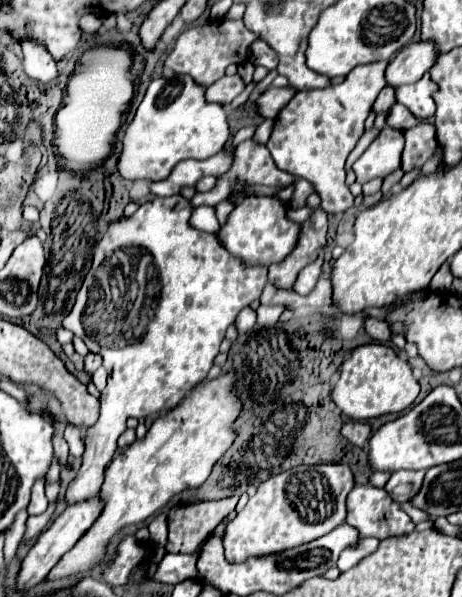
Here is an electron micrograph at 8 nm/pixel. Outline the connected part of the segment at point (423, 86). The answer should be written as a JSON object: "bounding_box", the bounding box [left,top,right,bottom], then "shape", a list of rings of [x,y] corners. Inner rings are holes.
{"bounding_box":[397,74,437,120],"shape":[[[425,74],[415,84],[399,86],[397,88],[397,102],[407,106],[415,118],[427,120],[435,114],[435,102],[433,102],[435,90],[437,90],[437,84],[429,78],[429,74]]]}

